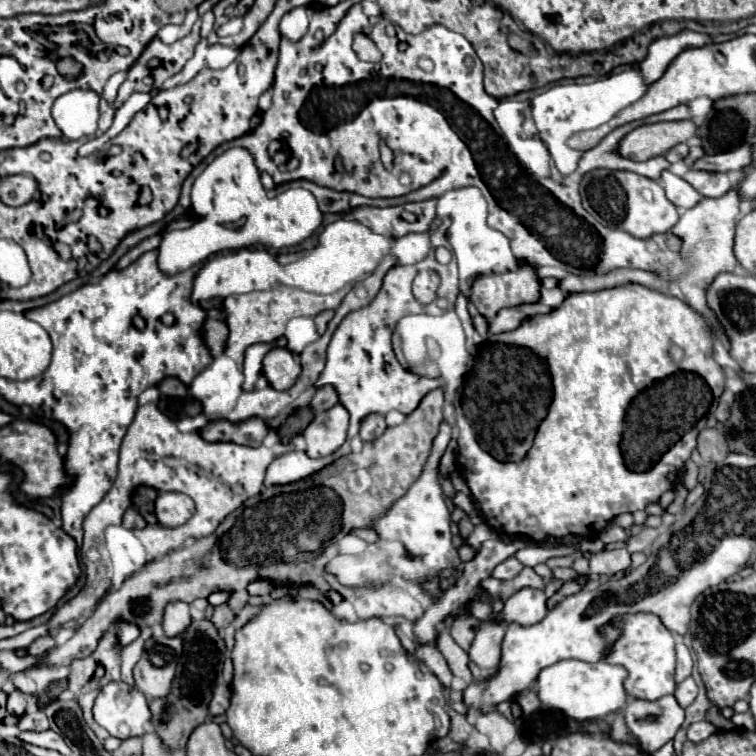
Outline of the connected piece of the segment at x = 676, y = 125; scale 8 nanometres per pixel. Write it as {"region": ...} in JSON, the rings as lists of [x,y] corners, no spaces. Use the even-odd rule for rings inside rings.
{"region":[[[666,121],[642,125],[620,141],[620,153],[634,161],[646,161],[664,155],[678,143],[686,143],[698,131],[694,121]]]}

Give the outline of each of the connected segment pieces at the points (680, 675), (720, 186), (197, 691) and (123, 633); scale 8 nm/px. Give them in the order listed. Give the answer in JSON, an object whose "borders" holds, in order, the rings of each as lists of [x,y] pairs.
{"borders":[[[[676,639],[676,683],[682,683],[692,673],[692,655],[682,639]]],[[[690,169],[682,177],[704,197],[722,197],[732,187],[726,173],[702,173]]],[[[194,619],[190,627],[182,635],[184,653],[178,661],[176,679],[172,685],[172,691],[164,699],[154,699],[150,703],[150,709],[154,713],[152,725],[154,731],[164,739],[164,743],[172,749],[182,749],[190,737],[190,733],[202,725],[208,717],[208,701],[212,697],[212,689],[216,683],[216,677],[222,673],[222,663],[226,659],[226,643],[216,629],[216,625],[210,619]]],[[[122,623],[122,625],[118,627],[118,639],[120,639],[120,643],[122,643],[122,645],[132,643],[138,635],[140,635],[140,631],[138,631],[138,627],[136,627],[136,625]]]]}

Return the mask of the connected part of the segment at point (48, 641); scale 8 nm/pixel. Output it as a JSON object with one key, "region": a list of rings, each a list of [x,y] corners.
{"region":[[[46,635],[46,637],[36,639],[36,641],[28,647],[28,653],[30,653],[30,655],[42,655],[42,653],[50,651],[52,647],[56,647],[56,641],[54,641],[50,635]]]}

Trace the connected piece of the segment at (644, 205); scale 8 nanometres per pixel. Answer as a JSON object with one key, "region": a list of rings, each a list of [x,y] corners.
{"region":[[[610,169],[590,171],[588,175],[584,175],[580,183],[580,193],[584,201],[588,199],[590,207],[606,227],[626,231],[638,239],[646,239],[656,233],[670,231],[680,217],[676,205],[668,201],[658,181],[642,177],[632,171],[610,171]]]}

